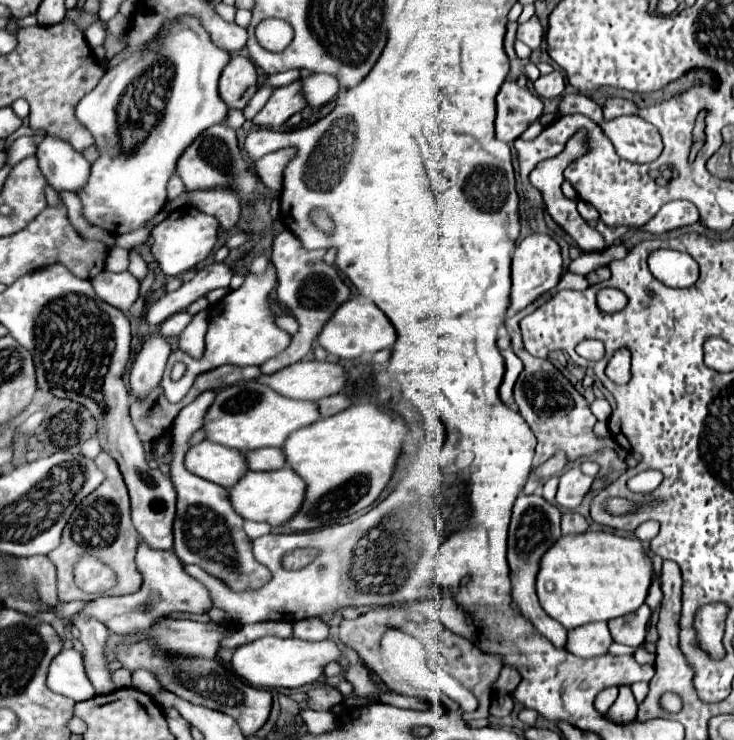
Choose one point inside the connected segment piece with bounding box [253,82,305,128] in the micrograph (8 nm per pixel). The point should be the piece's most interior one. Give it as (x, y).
(284, 102)

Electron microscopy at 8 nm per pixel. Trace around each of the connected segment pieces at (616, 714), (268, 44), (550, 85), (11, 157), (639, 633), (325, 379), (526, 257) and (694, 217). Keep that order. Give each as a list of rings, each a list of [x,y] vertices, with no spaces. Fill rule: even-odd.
[[[629,684],[619,686],[619,698],[611,706],[611,710],[607,712],[607,718],[615,720],[615,722],[629,722],[635,716],[637,716],[637,704],[635,704],[635,698],[633,698]]]
[[[269,18],[269,20],[263,20],[257,30],[255,30],[255,36],[259,40],[259,44],[267,50],[283,50],[289,46],[289,42],[293,40],[293,32],[291,32],[291,24],[283,22],[283,20],[275,20],[275,18]]]
[[[553,70],[551,74],[539,76],[533,82],[533,88],[535,88],[535,94],[539,94],[541,98],[557,98],[565,90],[565,78],[559,70]]]
[[[21,136],[7,148],[7,166],[15,166],[19,160],[33,156],[37,150],[37,142],[33,136]]]
[[[647,604],[639,608],[639,612],[631,612],[631,616],[619,616],[619,620],[611,620],[609,630],[615,642],[627,644],[631,648],[637,648],[645,640],[647,632],[647,622],[649,622],[651,610]]]
[[[301,360],[271,376],[261,374],[257,380],[287,398],[317,402],[319,398],[337,394],[347,382],[347,372],[333,362]]]
[[[531,234],[527,236],[513,254],[513,266],[511,266],[511,304],[509,304],[509,316],[523,310],[527,304],[537,300],[543,292],[551,290],[561,278],[561,248],[559,244],[549,238],[547,234]]]
[[[675,200],[667,206],[663,206],[651,222],[647,222],[647,226],[639,228],[651,234],[663,234],[669,232],[673,228],[681,228],[681,226],[689,226],[693,222],[699,220],[699,212],[691,202],[685,200]]]

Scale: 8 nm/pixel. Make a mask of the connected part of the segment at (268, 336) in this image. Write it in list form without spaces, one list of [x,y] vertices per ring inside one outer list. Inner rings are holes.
[[[269,264],[263,274],[253,274],[249,272],[245,276],[245,282],[239,290],[231,290],[221,302],[217,302],[213,308],[209,308],[209,328],[205,334],[205,352],[199,360],[193,360],[187,356],[183,350],[173,350],[167,362],[165,376],[161,380],[165,398],[169,402],[179,402],[191,388],[193,380],[197,374],[207,372],[211,368],[223,366],[223,364],[235,364],[235,366],[261,366],[265,360],[271,356],[277,356],[291,344],[291,336],[283,332],[281,328],[275,326],[273,322],[273,312],[269,308],[269,292],[275,288],[277,276],[275,276],[275,266]],[[175,362],[183,362],[187,366],[187,372],[181,380],[171,380],[169,372]]]

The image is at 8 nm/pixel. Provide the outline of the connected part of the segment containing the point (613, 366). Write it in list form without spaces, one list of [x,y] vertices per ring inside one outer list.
[[[625,348],[617,350],[615,356],[609,360],[605,373],[613,382],[627,382],[627,380],[630,380],[631,354]]]

